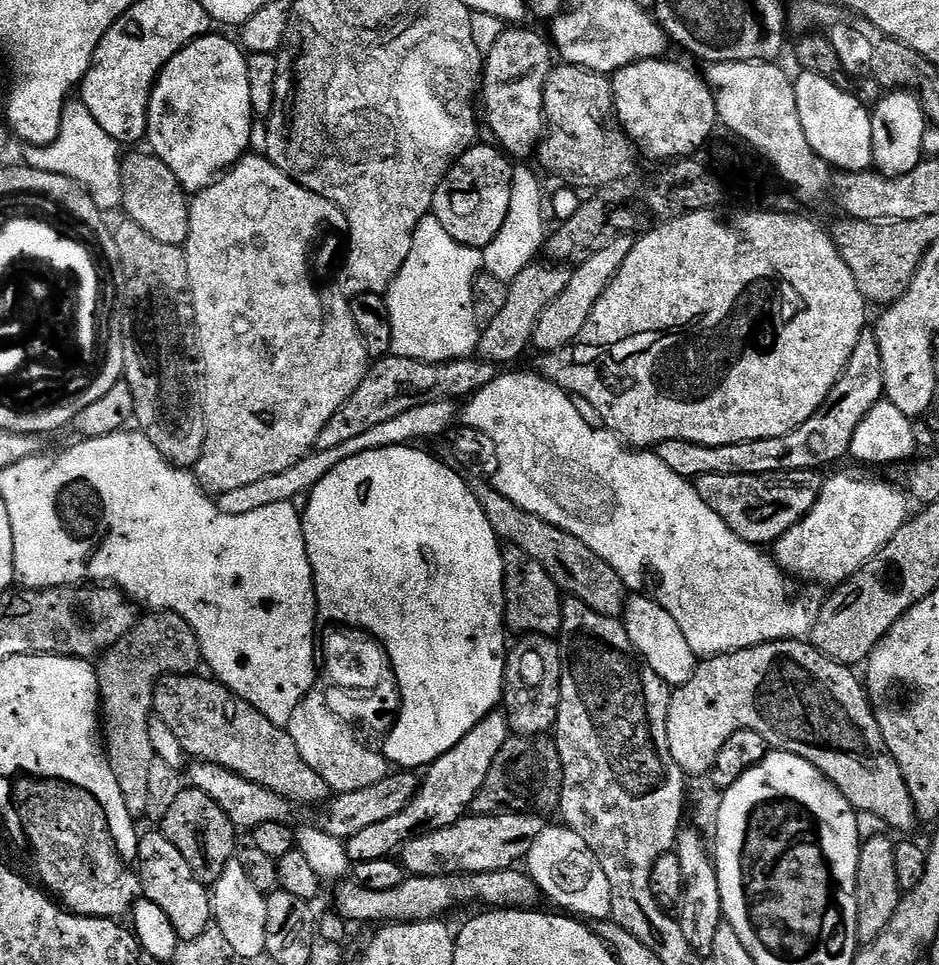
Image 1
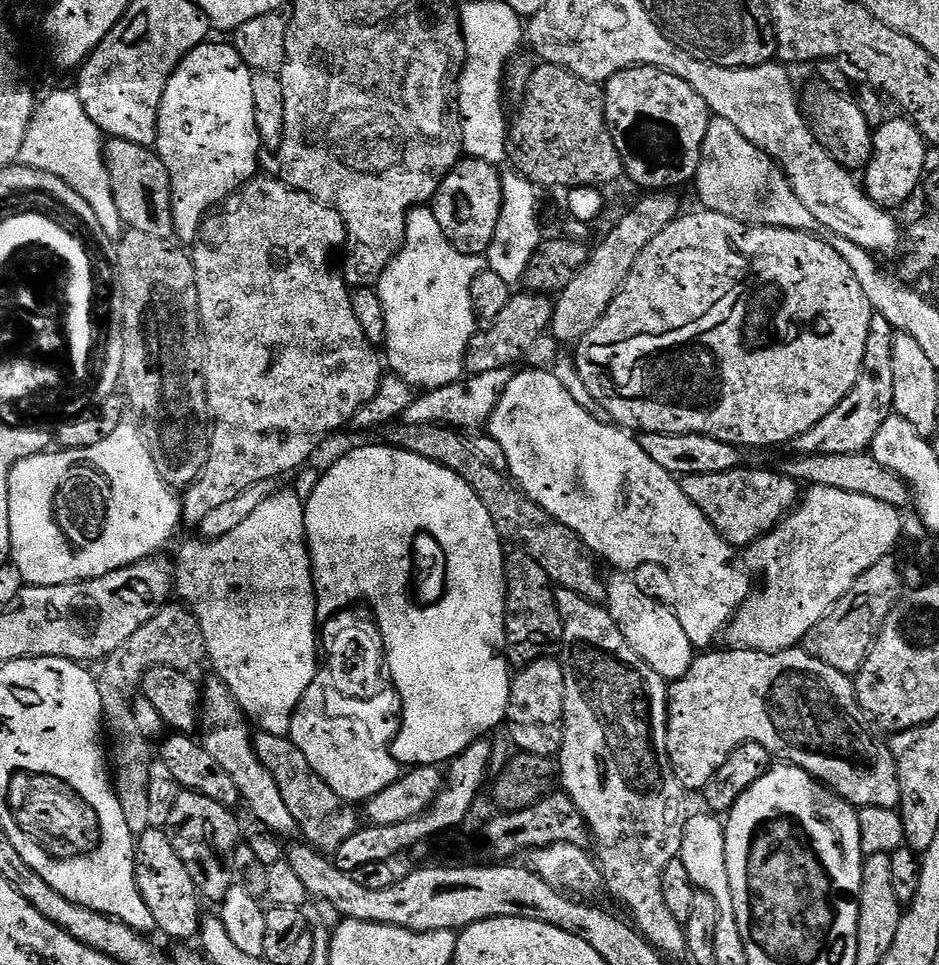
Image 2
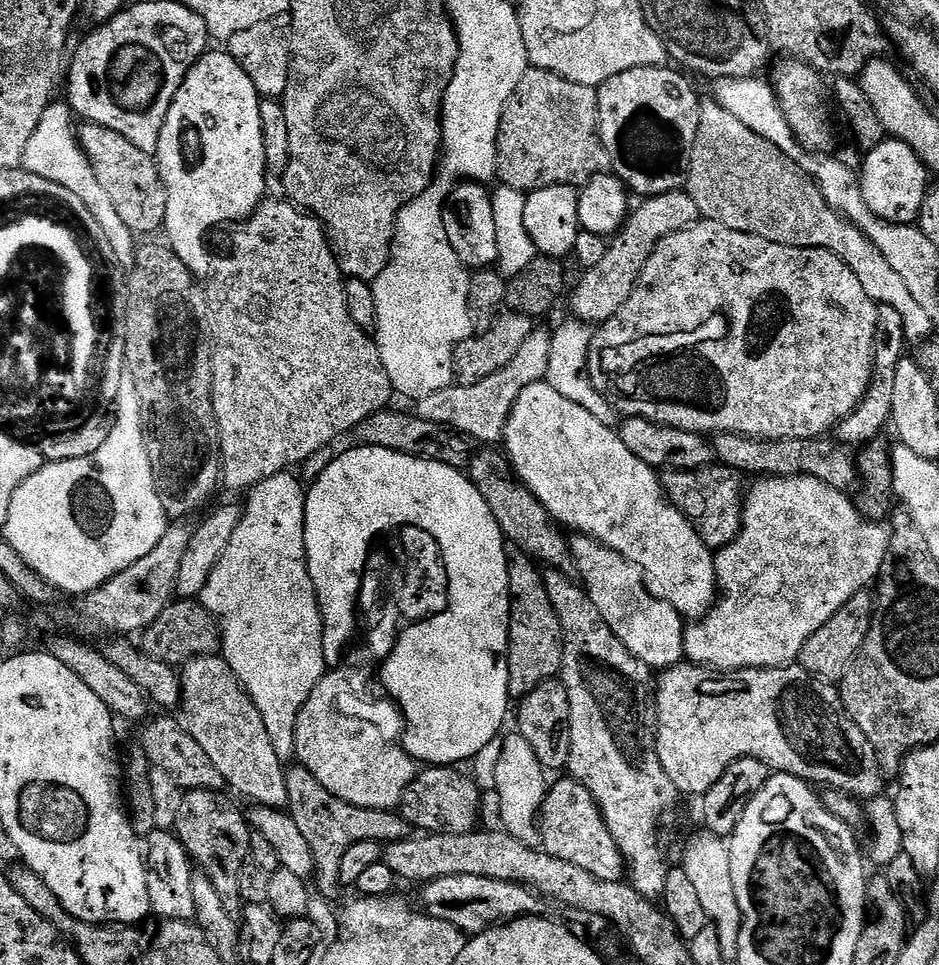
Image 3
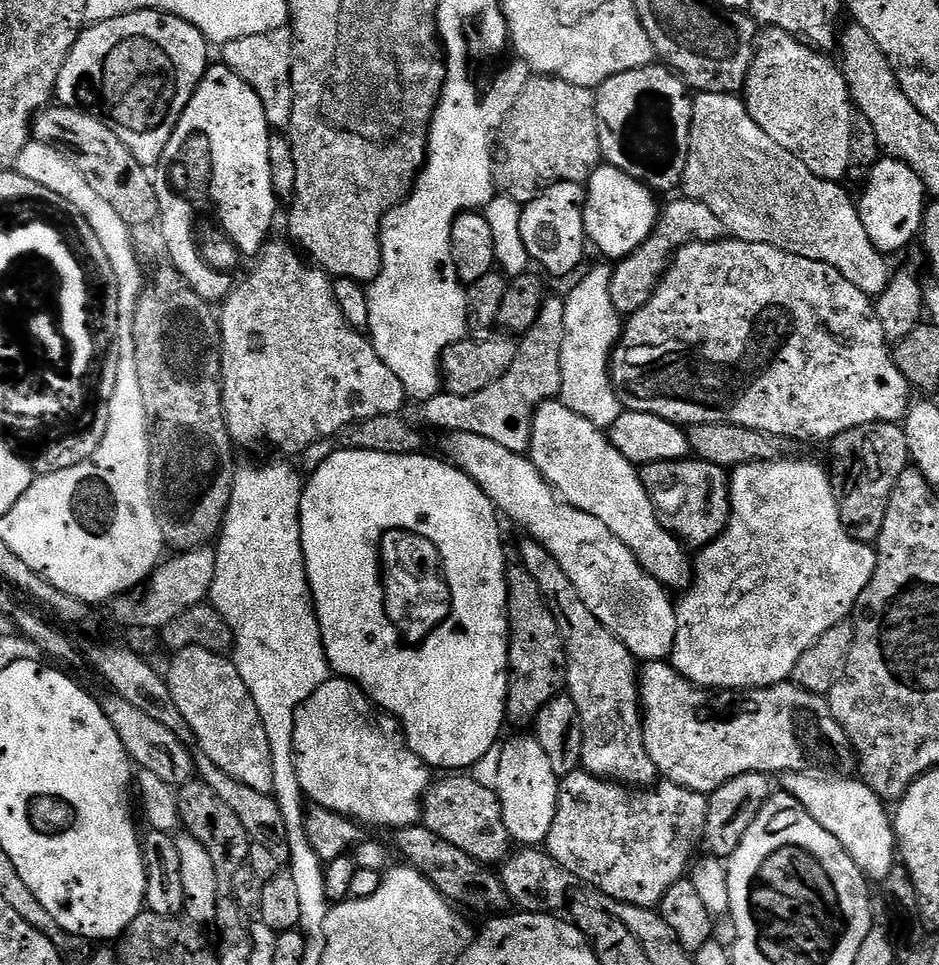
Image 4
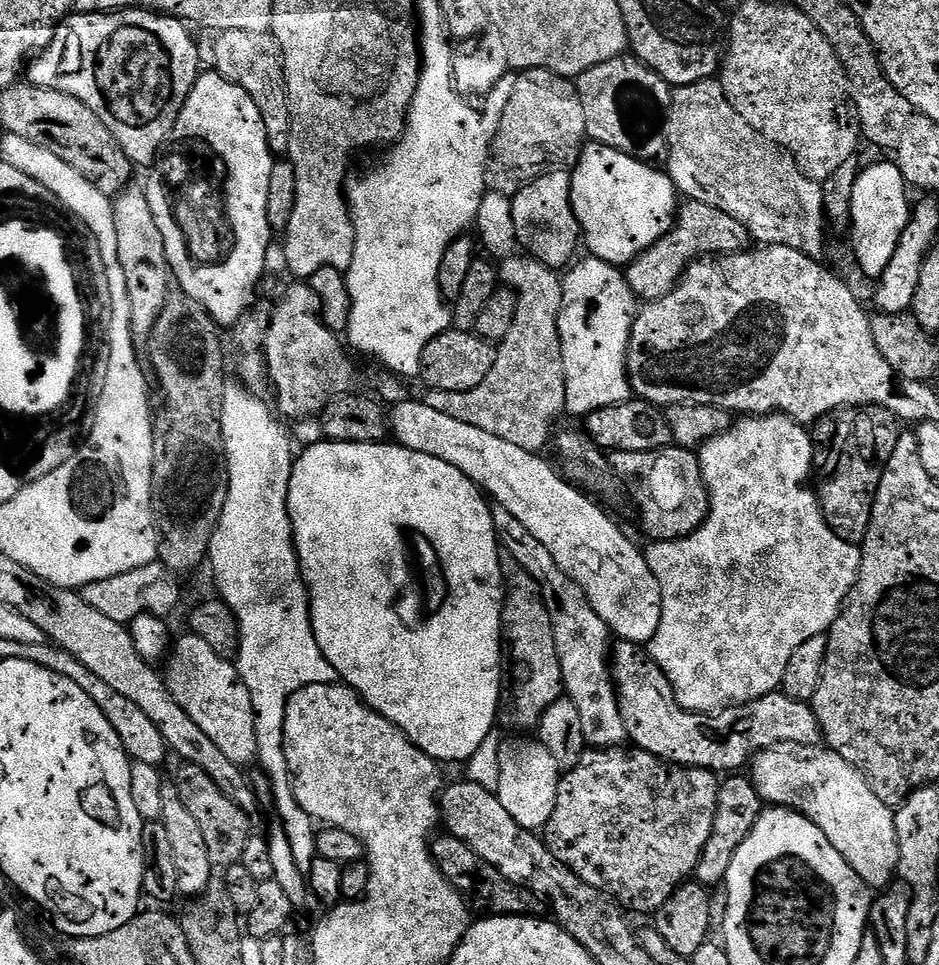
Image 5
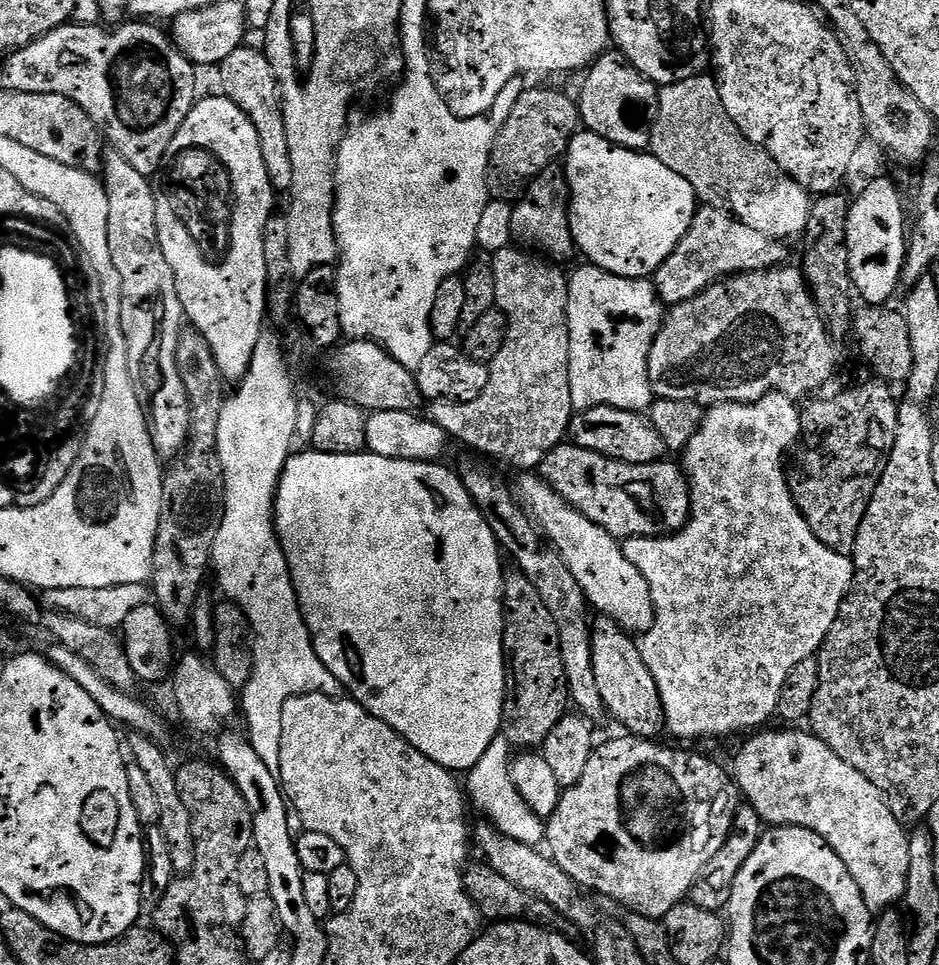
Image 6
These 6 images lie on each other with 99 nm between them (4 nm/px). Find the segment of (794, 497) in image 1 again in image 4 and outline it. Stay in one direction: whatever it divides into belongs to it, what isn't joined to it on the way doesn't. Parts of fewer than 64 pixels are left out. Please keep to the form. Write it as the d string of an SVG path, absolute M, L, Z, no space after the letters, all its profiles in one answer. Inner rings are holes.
M685 458L683 460L666 460L664 462L645 464L639 469L639 473L640 480L648 491L648 496L652 500L652 505L660 523L665 528L675 532L685 545L691 546L693 544L693 549L699 550L705 544L716 540L724 532L724 528L728 525L728 515L732 512L728 498L730 476L725 469L705 460Z

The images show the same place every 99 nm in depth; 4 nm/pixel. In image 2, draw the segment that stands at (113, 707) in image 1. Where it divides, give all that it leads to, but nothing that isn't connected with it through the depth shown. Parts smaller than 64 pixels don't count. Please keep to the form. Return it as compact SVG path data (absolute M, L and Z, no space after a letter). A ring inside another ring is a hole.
M169 602L165 604L161 612L154 614L154 618L150 618L150 622L146 622L146 626L142 626L142 630L138 630L132 637L126 638L126 642L122 642L122 646L118 646L118 650L111 652L99 665L98 683L106 717L106 732L107 735L113 736L112 748L110 744L110 764L114 769L114 787L116 796L122 802L122 810L126 814L126 824L130 826L130 830L134 834L144 834L152 828L150 822L150 766L154 759L153 745L143 736L134 718L132 704L138 695L137 685L143 681L144 675L152 668L193 670L192 668L198 667L200 663L205 663L207 655L206 638L202 634L202 626L198 622L195 611L183 603Z

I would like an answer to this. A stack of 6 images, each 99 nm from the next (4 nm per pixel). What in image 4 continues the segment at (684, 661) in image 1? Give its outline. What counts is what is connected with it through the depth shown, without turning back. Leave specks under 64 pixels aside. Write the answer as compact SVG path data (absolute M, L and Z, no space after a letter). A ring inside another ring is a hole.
M449 431L445 436L443 455L488 495L497 513L505 517L508 515L518 527L528 531L525 533L531 539L537 540L542 547L550 550L550 554L554 554L554 562L558 562L566 578L574 582L574 590L578 590L582 602L590 606L590 614L594 614L602 626L610 629L630 649L637 661L668 660L671 657L676 633L676 605L673 597L668 597L671 596L669 589L640 565L638 558L634 558L632 551L621 540L610 534L606 522L598 522L594 514L586 514L573 504L559 499L552 485L532 465L527 455L506 450L506 446L498 446L498 442L482 438L482 434Z

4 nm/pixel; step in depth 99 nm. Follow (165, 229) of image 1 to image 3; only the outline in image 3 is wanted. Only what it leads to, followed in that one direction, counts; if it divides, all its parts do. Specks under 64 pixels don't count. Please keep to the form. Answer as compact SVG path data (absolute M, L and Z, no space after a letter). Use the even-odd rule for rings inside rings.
M81 123L78 128L78 139L82 150L88 155L94 178L98 178L98 183L102 185L102 190L106 190L110 202L114 202L114 210L118 210L122 222L130 226L133 234L159 233L166 218L168 195L155 159L149 153L138 150L134 142L122 138L122 134L101 124Z

